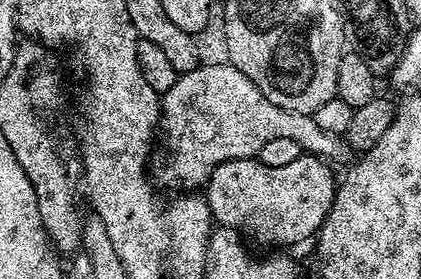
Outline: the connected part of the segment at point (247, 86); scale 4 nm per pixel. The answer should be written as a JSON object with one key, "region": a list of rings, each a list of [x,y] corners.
{"region":[[[202,63],[195,71],[180,74],[175,87],[164,93],[160,102],[159,129],[162,134],[165,132],[165,145],[169,148],[165,157],[165,177],[177,191],[200,190],[215,167],[225,161],[256,158],[271,139],[295,139],[306,154],[329,163],[348,162],[351,157],[342,134],[322,131],[308,113],[275,107],[243,71],[228,63]]]}

